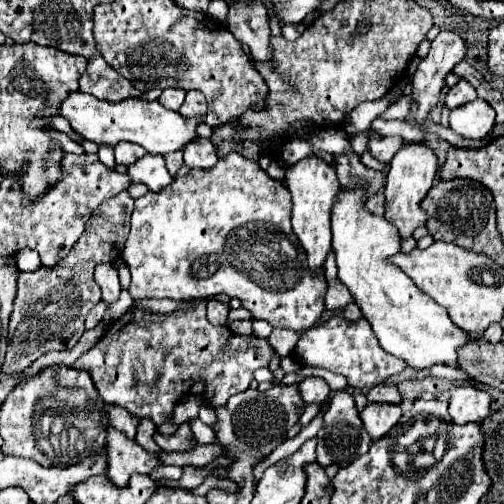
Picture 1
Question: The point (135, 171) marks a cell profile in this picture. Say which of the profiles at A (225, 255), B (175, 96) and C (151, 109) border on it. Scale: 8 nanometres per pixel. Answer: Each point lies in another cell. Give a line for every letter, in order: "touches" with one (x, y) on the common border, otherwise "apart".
A: touches (162, 188)
B: apart
C: touches (155, 154)

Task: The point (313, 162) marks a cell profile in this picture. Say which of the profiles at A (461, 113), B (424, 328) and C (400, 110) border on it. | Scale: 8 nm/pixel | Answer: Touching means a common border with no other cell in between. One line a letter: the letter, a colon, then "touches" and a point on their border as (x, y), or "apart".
A: apart
B: touches (330, 218)
C: apart

